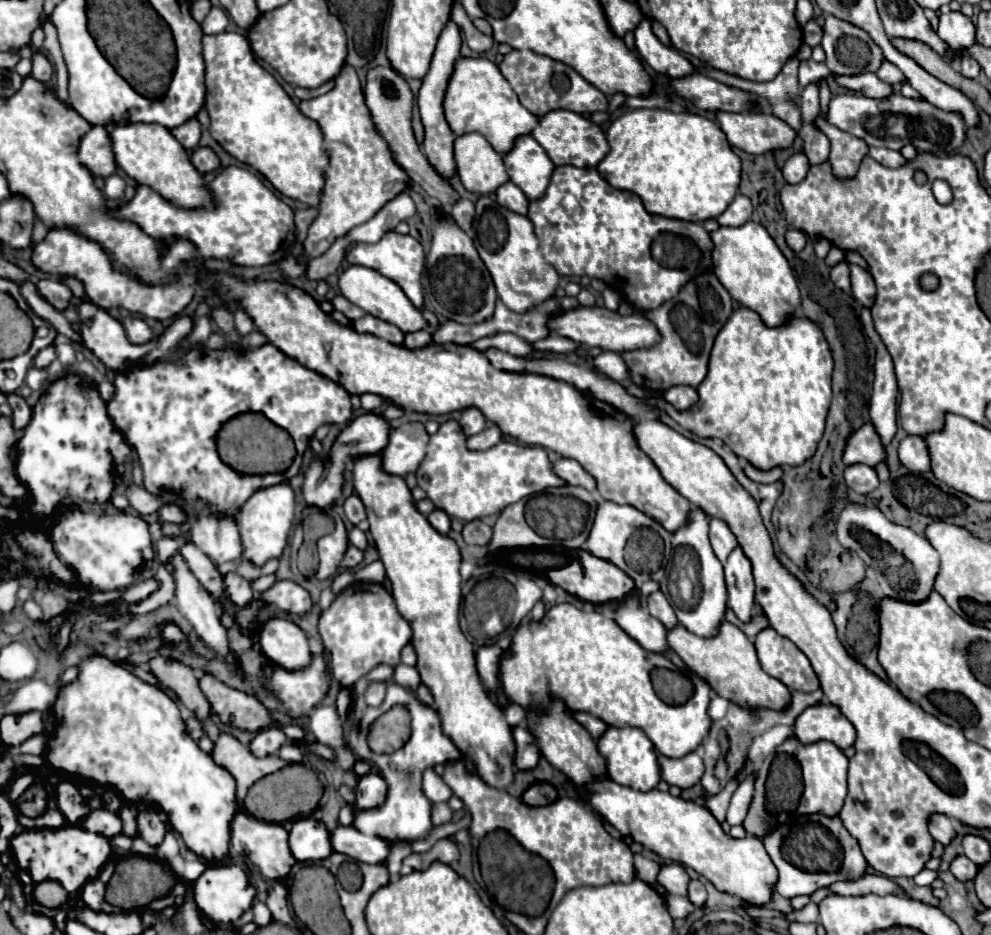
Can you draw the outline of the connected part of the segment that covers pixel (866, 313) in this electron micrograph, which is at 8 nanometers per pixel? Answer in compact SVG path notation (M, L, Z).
M869 308L861 309L861 322L868 338L876 344L876 380L874 380L874 392L870 398L870 418L872 424L882 438L882 444L888 446L890 440L896 434L896 376L892 358L882 344L880 336L874 332L874 324Z

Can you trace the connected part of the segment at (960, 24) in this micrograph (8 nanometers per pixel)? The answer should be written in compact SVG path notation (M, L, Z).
M944 12L940 14L938 36L952 52L960 52L974 44L974 24L968 16L962 16L962 12Z

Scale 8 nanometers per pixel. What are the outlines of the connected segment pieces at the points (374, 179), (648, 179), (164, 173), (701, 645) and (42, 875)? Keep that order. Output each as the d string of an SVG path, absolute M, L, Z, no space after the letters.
M346 64L336 76L336 86L328 94L300 102L300 112L318 122L324 134L328 166L318 204L318 216L308 228L302 256L288 256L280 262L280 270L290 280L304 276L306 264L312 258L322 256L336 238L346 236L354 226L370 220L388 200L406 190L410 182L406 172L392 160L392 154L382 136L374 130L368 106L364 104L360 80L350 64Z
M640 108L614 120L606 132L606 140L610 144L610 152L596 166L596 170L604 180L608 180L610 186L638 194L646 212L650 214L686 222L704 222L708 218L720 216L738 192L740 158L732 152L722 128L706 116L660 108Z
M130 122L122 126L112 126L110 138L116 164L138 184L154 188L160 196L180 208L200 208L212 204L212 196L202 180L202 174L192 166L186 150L178 144L178 140L174 140L168 128L160 124Z
M722 620L718 626L718 634L710 638L700 638L688 632L682 624L676 624L666 632L666 640L668 646L682 658L682 662L692 672L696 672L700 678L710 682L712 690L718 696L724 696L746 708L766 706L766 708L780 710L790 702L788 688L780 680L772 678L762 670L754 644L746 638L746 634L738 626L730 624L728 620Z
M66 824L58 830L24 830L12 838L10 846L16 856L16 864L20 864L20 868L24 868L36 884L56 880L72 896L78 894L90 880L96 880L100 868L112 856L112 844L106 836L86 832L76 824Z

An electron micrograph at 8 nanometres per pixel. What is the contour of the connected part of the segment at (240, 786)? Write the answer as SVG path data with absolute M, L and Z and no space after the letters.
M220 734L218 740L214 742L214 750L212 750L212 760L226 768L234 780L236 780L236 798L238 804L242 804L244 796L247 795L248 788L260 780L266 774L272 774L280 768L286 766L286 762L278 756L264 756L258 758L250 752L248 746L244 746L238 738L234 738L232 734Z

